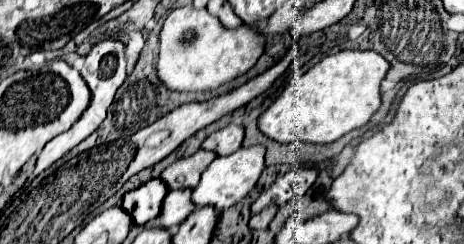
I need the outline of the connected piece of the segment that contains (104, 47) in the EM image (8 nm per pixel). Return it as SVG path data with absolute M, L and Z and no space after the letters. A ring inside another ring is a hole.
M112 39L96 43L96 45L92 47L92 51L86 55L86 61L84 61L84 65L82 65L80 75L82 75L82 79L86 81L86 85L88 85L88 89L90 89L90 95L92 95L92 97L90 97L90 103L88 103L88 107L84 109L84 113L80 115L80 119L78 119L68 131L56 135L52 141L48 141L48 143L44 145L44 149L40 151L40 155L38 155L38 159L36 159L34 173L32 173L30 177L40 175L40 173L42 173L44 169L48 169L54 161L58 161L64 153L68 153L68 149L76 147L82 139L86 139L92 131L96 131L96 129L102 125L102 121L106 119L106 111L108 111L110 103L114 101L114 95L116 95L118 87L120 87L120 85L124 83L124 79L126 79L126 59L124 59L124 47L122 47L122 43L120 43L120 41L112 41Z

